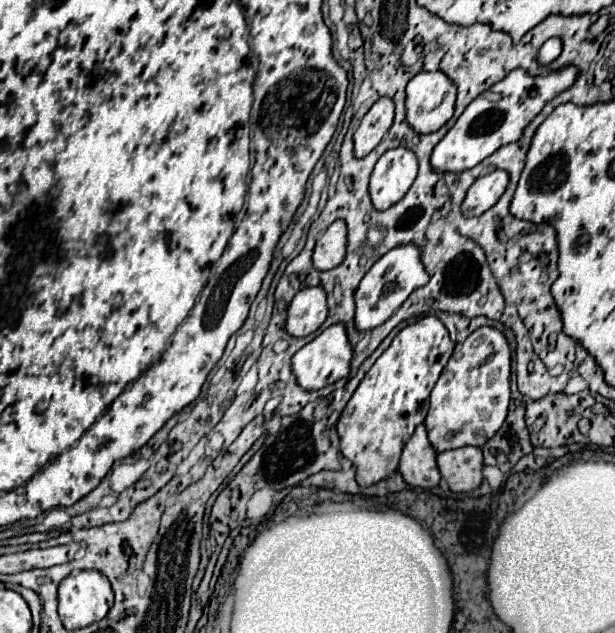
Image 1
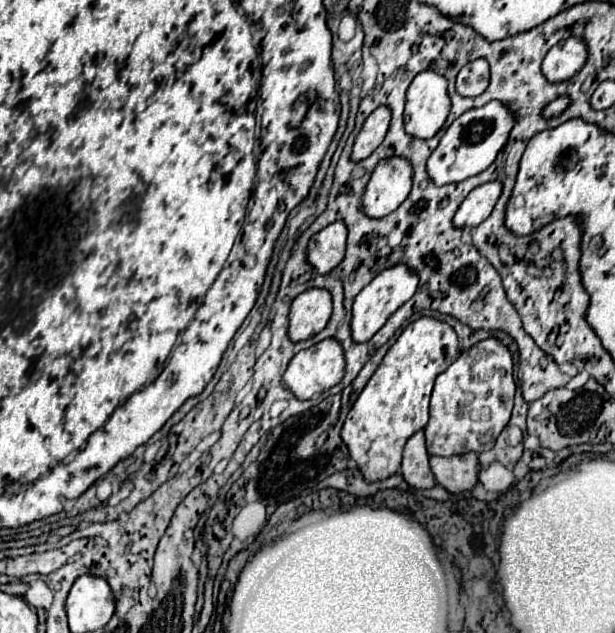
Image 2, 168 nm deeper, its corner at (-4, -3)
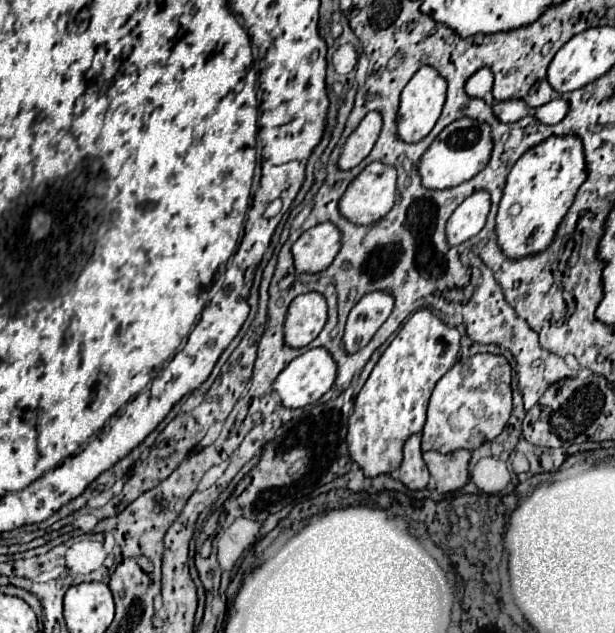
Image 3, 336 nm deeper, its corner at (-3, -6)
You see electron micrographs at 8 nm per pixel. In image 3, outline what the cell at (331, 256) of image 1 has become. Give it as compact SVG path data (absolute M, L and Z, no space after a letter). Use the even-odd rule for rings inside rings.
M331 222L317 224L301 234L293 244L297 272L317 274L331 266L341 246L341 230Z

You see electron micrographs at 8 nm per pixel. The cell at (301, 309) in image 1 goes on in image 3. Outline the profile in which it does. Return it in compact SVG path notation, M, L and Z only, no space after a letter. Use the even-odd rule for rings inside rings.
M307 292L297 296L287 312L285 320L285 344L291 348L303 348L313 342L327 322L327 302L319 292Z

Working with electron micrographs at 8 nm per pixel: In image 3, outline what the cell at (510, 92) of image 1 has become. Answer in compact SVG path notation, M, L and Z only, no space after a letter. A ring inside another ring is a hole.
M459 118L457 122L451 122L423 154L419 162L421 180L427 188L435 190L459 186L461 182L467 182L473 176L477 176L487 166L491 152L493 152L491 126L485 122L477 122L473 118Z

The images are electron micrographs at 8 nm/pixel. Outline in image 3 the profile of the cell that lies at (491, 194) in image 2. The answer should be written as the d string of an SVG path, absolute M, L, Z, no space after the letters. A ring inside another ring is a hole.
M479 190L471 194L467 200L463 200L447 222L447 242L451 246L457 246L479 234L481 228L485 226L489 206L491 200L487 190Z

